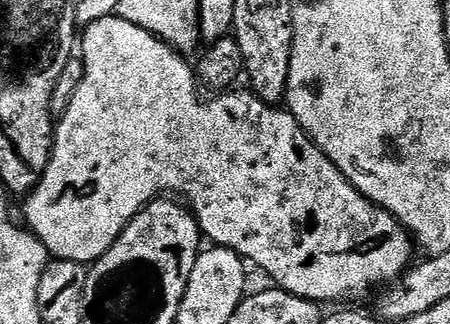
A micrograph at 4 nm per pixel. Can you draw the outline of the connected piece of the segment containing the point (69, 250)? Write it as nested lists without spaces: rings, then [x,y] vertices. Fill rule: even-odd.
[[[119,16],[91,22],[83,31],[82,50],[83,46],[84,79],[72,99],[63,107],[64,115],[61,118],[59,115],[55,123],[52,158],[44,170],[43,177],[27,195],[28,203],[24,206],[23,221],[27,229],[42,240],[49,255],[55,259],[61,262],[95,264],[113,246],[121,232],[132,223],[132,217],[140,213],[149,202],[161,196],[179,196],[196,215],[200,233],[211,245],[225,246],[227,250],[233,250],[253,267],[261,266],[281,290],[286,290],[296,297],[308,298],[312,302],[344,304],[347,303],[344,302],[347,298],[364,298],[371,292],[372,286],[378,285],[379,282],[395,283],[396,279],[413,265],[414,239],[407,228],[393,214],[376,206],[370,199],[364,197],[362,192],[358,192],[358,188],[354,188],[354,184],[346,180],[343,172],[312,143],[312,137],[301,128],[298,120],[287,109],[262,101],[248,88],[243,88],[244,90],[233,88],[215,96],[208,96],[212,98],[203,98],[200,95],[202,86],[198,81],[197,71],[193,63],[192,66],[188,63],[191,61],[185,55],[172,49],[168,43],[150,31],[130,24],[130,20]]]

